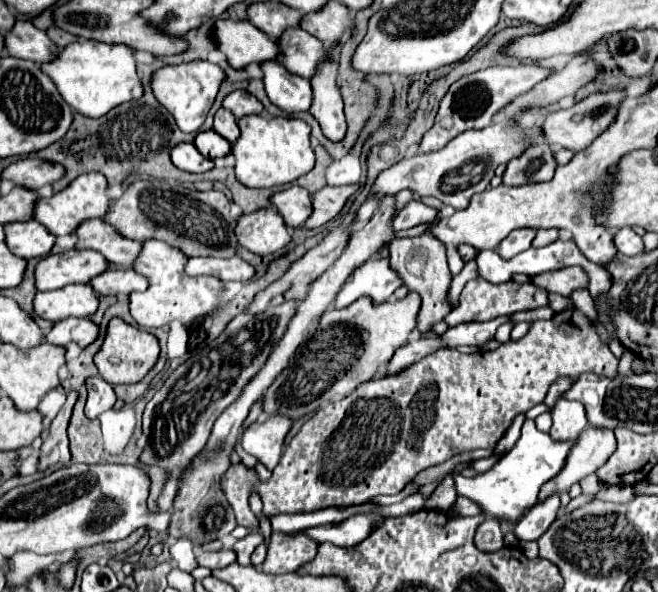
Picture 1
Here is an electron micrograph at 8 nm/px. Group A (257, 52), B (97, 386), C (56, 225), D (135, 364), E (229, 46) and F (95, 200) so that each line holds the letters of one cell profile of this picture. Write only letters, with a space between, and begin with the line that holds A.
A E
B
C F
D

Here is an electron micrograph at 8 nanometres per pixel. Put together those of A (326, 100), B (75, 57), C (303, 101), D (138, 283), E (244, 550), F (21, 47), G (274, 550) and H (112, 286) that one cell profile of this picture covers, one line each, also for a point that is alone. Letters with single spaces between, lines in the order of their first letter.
A
B
C
D H
E
F
G

